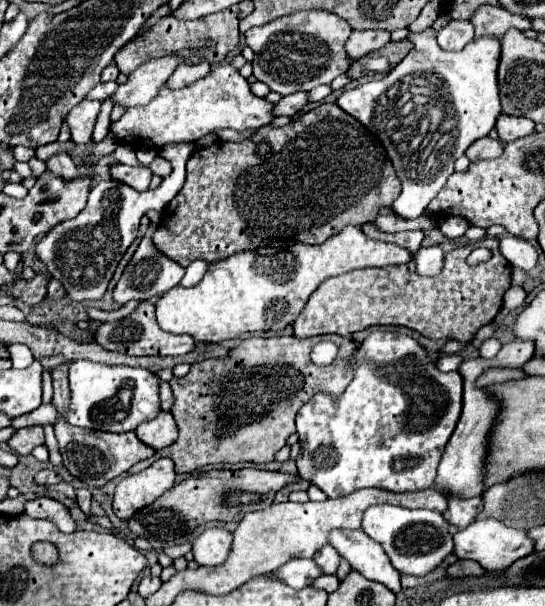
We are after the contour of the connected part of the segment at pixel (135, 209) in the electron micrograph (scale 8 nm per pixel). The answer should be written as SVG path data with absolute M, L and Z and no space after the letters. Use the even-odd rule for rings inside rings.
M168 144L159 151L159 156L170 161L173 170L156 190L138 194L136 190L130 190L130 186L122 186L120 182L102 180L92 188L86 208L76 218L60 222L36 244L36 258L48 268L54 280L62 282L66 296L72 302L100 300L104 296L118 262L122 260L128 246L136 240L144 212L150 208L162 210L166 202L170 202L170 198L174 198L174 194L178 194L178 190L182 188L182 182L186 178L186 162L195 151L195 144ZM60 258L64 270L60 270Z

